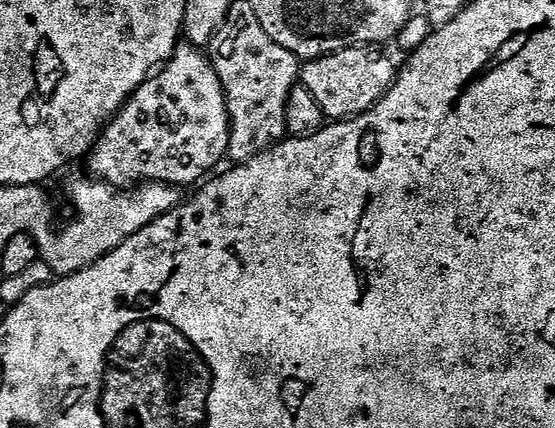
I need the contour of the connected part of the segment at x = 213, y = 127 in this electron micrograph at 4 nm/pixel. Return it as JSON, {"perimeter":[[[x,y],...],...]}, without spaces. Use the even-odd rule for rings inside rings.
{"perimeter":[[[191,42],[181,43],[168,63],[149,76],[148,81],[116,113],[86,157],[86,165],[97,181],[109,184],[116,190],[128,190],[145,182],[171,186],[199,185],[205,177],[217,171],[216,164],[226,160],[232,137],[228,103],[215,63],[200,52],[203,51]]]}

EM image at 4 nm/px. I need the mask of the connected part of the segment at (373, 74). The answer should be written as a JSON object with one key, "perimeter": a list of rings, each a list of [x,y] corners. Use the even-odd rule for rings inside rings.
{"perimeter":[[[372,46],[347,48],[317,60],[309,60],[303,65],[302,86],[314,94],[329,121],[350,120],[370,110],[396,83],[397,65],[392,65],[391,58],[380,52],[383,51]]]}

